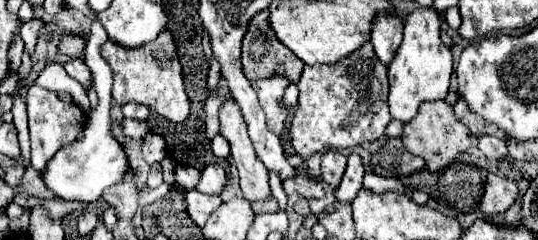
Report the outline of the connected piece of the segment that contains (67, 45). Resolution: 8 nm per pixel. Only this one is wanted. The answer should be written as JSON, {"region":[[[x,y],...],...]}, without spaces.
{"region":[[[64,36],[60,42],[60,50],[72,58],[82,58],[82,48],[84,48],[84,40],[76,38],[76,36]]]}

